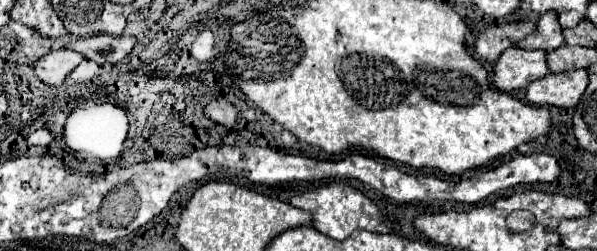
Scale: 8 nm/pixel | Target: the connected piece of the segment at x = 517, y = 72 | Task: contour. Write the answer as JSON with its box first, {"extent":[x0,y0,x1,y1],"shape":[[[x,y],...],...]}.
{"extent":[491,48,547,92],"shape":[[[509,48],[493,66],[491,84],[497,90],[513,92],[525,88],[529,82],[539,80],[547,74],[547,62],[543,50],[521,50]]]}

